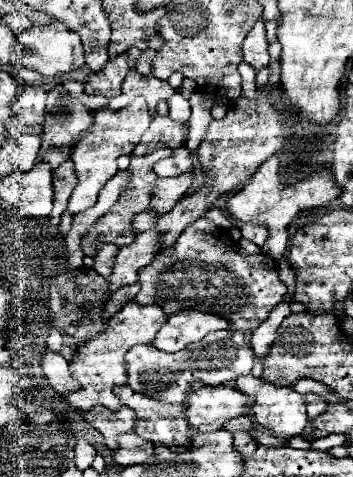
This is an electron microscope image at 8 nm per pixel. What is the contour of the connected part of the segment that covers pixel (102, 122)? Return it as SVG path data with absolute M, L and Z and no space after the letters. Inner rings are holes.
M135 98L123 110L103 108L103 110L95 112L93 126L83 134L83 138L77 142L73 148L73 154L71 154L73 170L77 174L77 186L73 190L73 196L69 198L69 208L67 208L71 214L79 214L97 202L99 190L119 170L117 158L133 152L133 148L139 144L143 132L149 128L149 122L151 122L151 116L149 116L149 110L147 110L147 104L143 98Z

